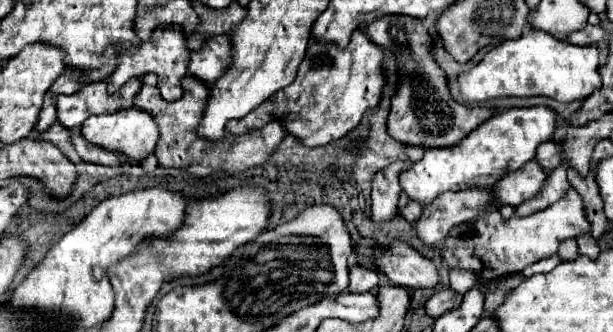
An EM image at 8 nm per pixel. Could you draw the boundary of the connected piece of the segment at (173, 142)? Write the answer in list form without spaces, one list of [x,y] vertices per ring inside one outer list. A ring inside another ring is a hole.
[[[145,74],[143,76],[143,86],[139,94],[133,100],[133,108],[139,108],[143,112],[151,112],[155,116],[155,122],[159,124],[159,144],[155,146],[155,158],[161,168],[183,168],[193,176],[209,176],[209,166],[213,172],[243,172],[247,168],[261,166],[263,162],[269,160],[271,152],[277,148],[277,144],[285,138],[285,128],[279,120],[273,120],[267,124],[267,128],[253,130],[241,136],[225,136],[223,140],[209,142],[201,140],[195,134],[195,128],[199,126],[201,114],[207,104],[207,86],[201,84],[199,80],[193,80],[189,74],[181,80],[183,96],[175,102],[165,102],[159,96],[159,88],[155,82],[155,74]]]

